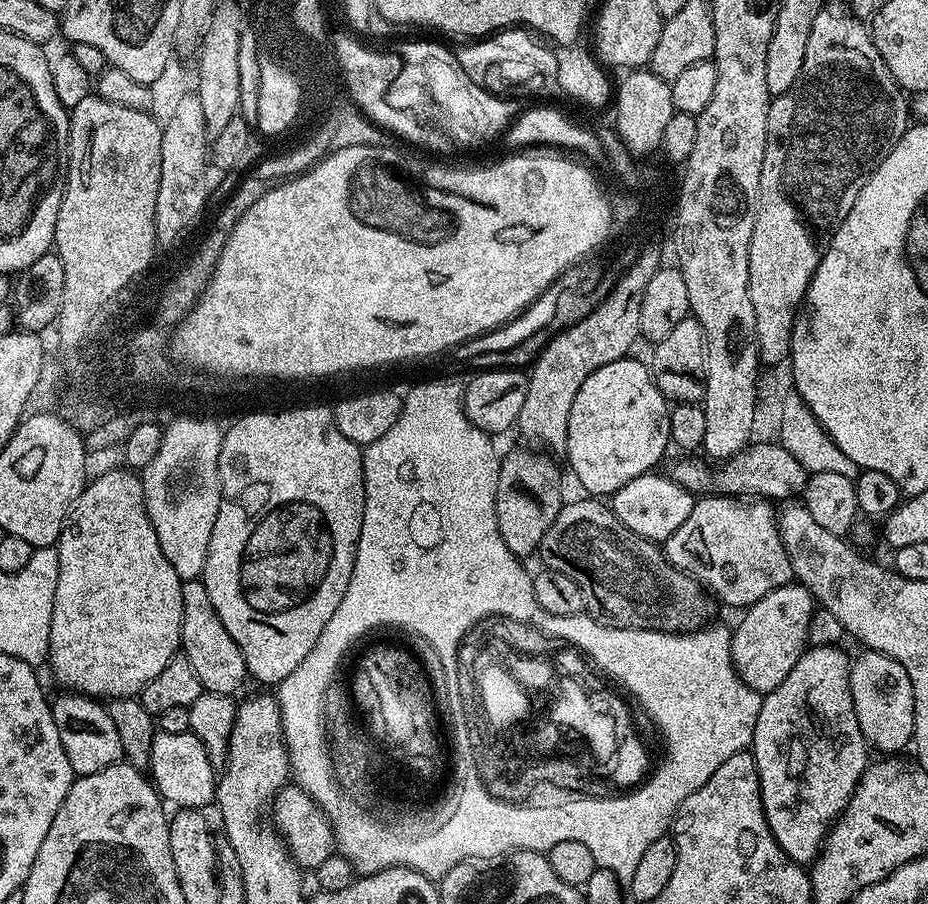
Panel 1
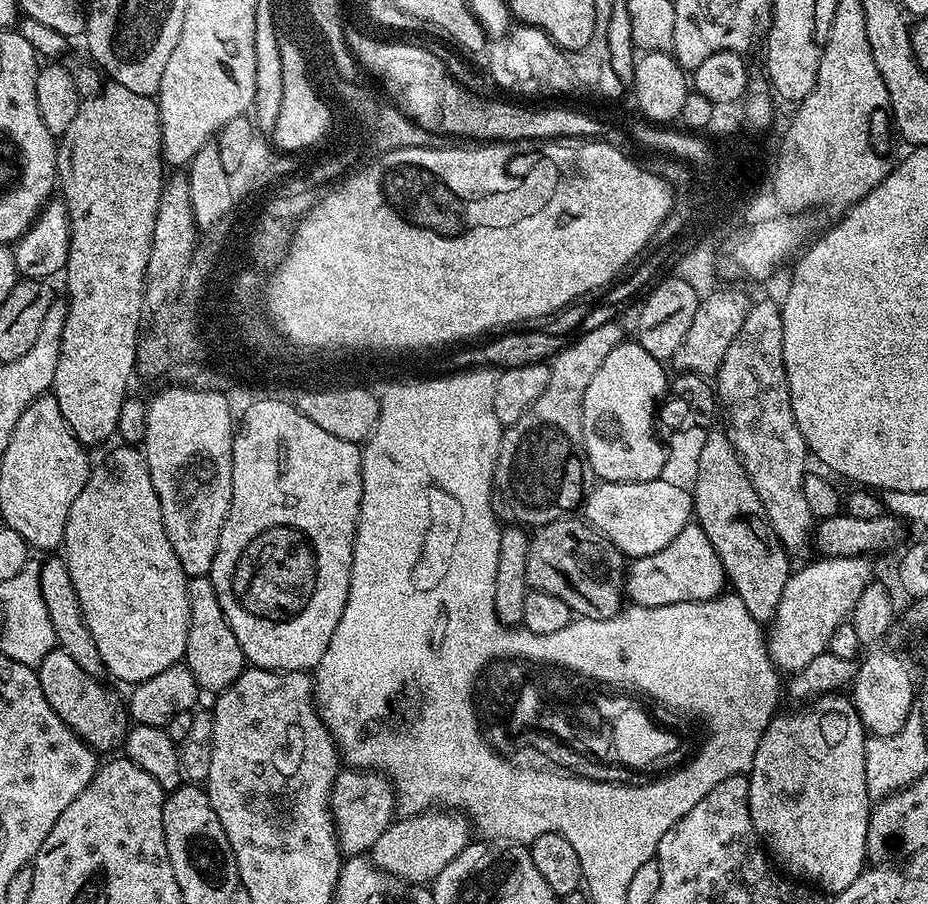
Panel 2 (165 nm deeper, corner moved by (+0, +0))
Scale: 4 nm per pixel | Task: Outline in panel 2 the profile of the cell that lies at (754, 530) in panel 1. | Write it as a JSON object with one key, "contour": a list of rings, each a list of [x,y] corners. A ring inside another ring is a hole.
{"contour":[[[689,522],[658,554],[635,557],[626,568],[626,596],[637,608],[657,608],[682,602],[714,600],[726,588],[724,567],[699,524]]]}

